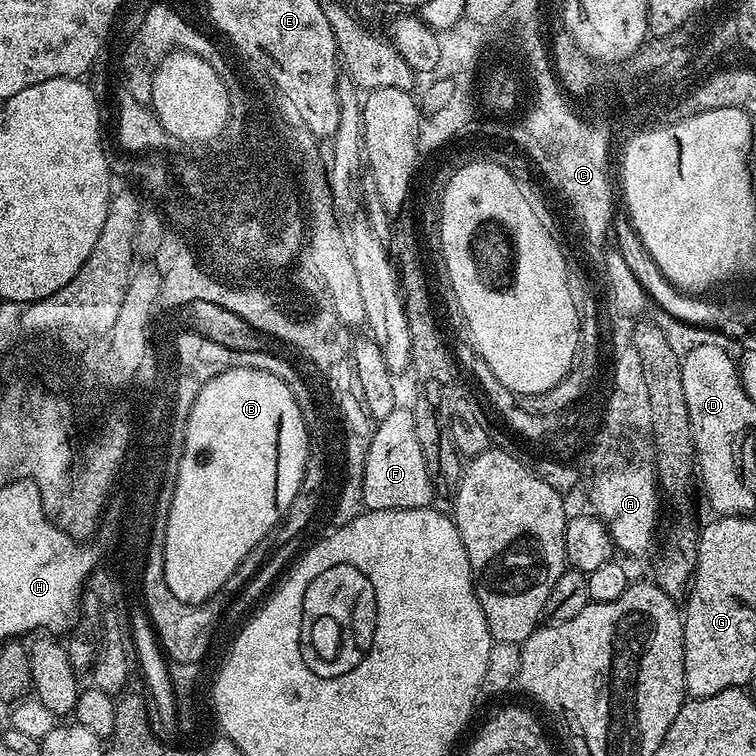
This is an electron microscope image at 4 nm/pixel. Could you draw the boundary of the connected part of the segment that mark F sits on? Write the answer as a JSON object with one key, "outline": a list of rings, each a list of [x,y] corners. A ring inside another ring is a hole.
{"outline":[[[393,407],[392,412],[375,425],[369,453],[366,454],[362,494],[365,509],[369,512],[427,508],[434,500],[426,458],[418,442],[418,430],[414,430],[414,414],[411,407],[400,407]]]}

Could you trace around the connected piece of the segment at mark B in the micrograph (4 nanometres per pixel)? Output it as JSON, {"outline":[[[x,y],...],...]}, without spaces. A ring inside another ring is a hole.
{"outline":[[[226,370],[218,378],[210,378],[194,398],[164,538],[166,584],[184,604],[197,605],[219,593],[242,558],[269,539],[282,510],[291,506],[290,490],[296,489],[298,417],[296,407],[290,406],[293,389],[282,381],[280,376],[262,370]]]}

